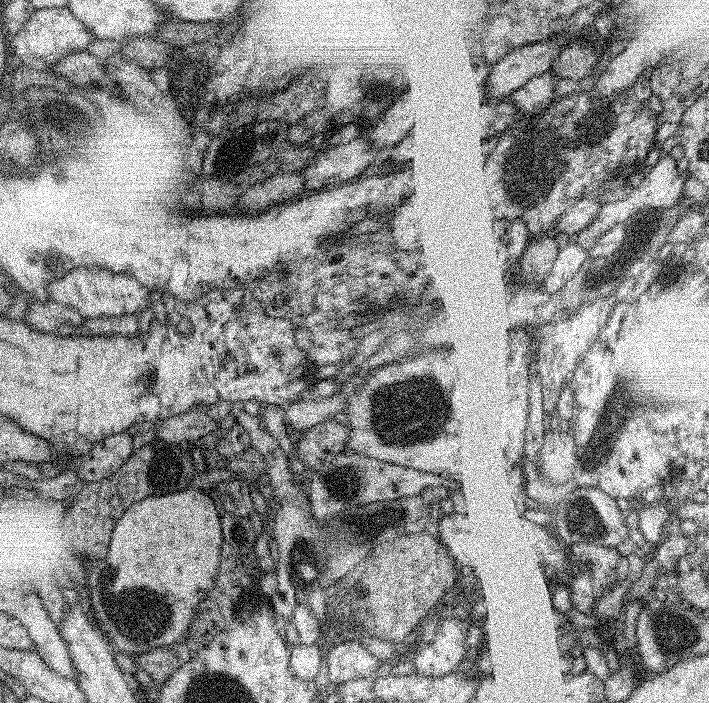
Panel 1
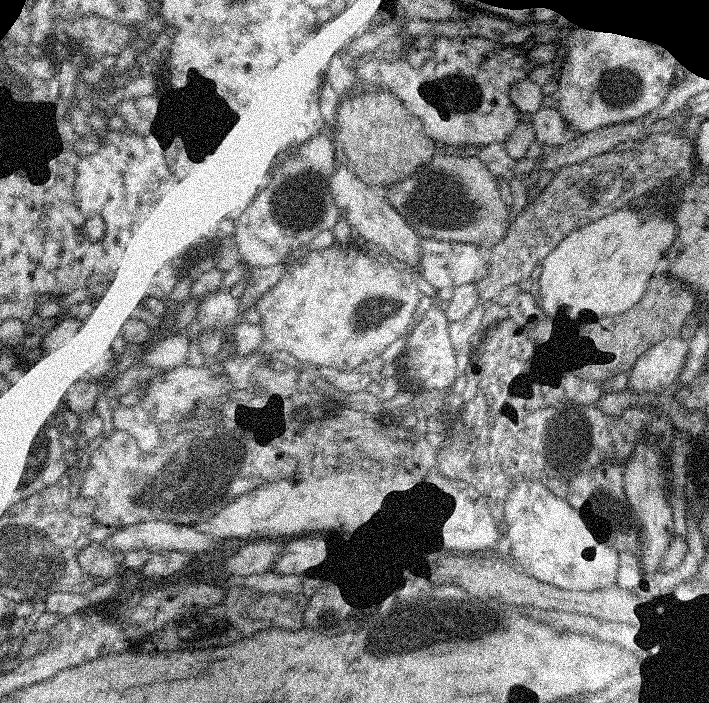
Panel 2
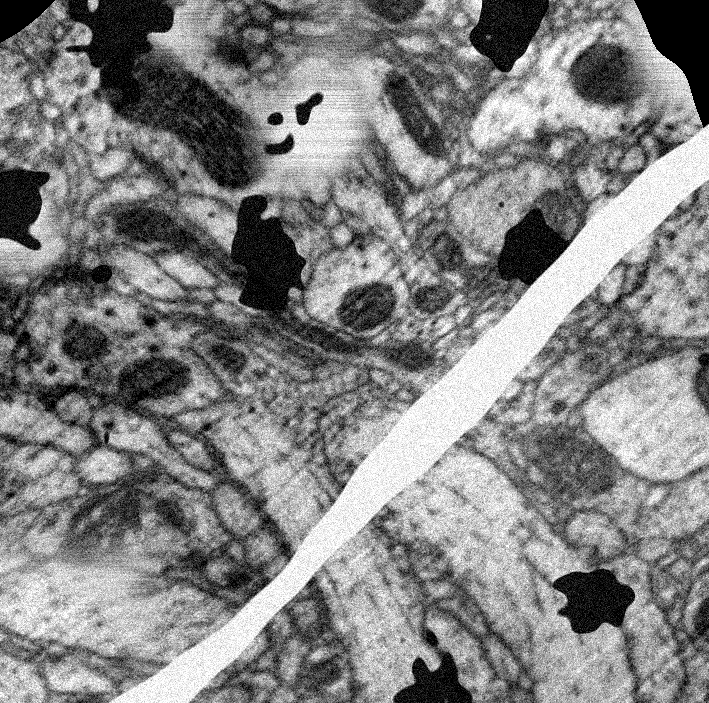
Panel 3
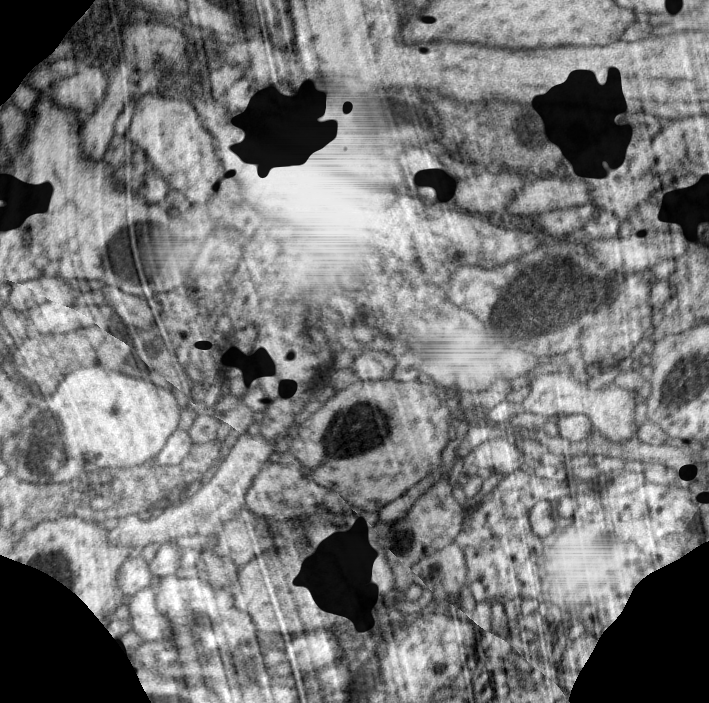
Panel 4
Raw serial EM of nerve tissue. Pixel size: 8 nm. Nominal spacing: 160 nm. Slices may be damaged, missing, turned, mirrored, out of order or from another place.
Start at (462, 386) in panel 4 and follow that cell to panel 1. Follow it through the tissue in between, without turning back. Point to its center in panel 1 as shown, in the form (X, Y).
(538, 257)

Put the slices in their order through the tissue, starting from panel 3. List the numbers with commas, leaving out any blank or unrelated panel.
3, 1, 4, 2

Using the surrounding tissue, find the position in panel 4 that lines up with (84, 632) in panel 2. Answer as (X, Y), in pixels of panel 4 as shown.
(684, 148)

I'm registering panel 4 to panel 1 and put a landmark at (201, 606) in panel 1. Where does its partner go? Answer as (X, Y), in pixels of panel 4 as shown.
(99, 480)

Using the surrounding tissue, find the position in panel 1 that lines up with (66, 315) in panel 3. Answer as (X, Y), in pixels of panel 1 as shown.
(625, 126)

